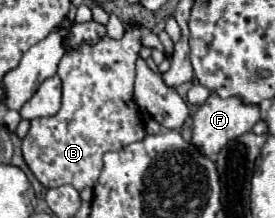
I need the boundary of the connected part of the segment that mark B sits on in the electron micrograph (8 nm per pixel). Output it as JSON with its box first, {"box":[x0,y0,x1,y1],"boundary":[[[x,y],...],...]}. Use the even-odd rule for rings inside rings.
{"box":[22,26,146,190],"boundary":[[[130,26],[122,40],[102,38],[96,46],[82,44],[82,48],[64,54],[58,66],[58,76],[62,80],[62,108],[52,118],[38,118],[30,122],[30,130],[22,140],[22,154],[28,168],[46,188],[56,188],[62,184],[78,186],[78,190],[86,186],[94,186],[102,172],[102,156],[108,150],[122,150],[124,146],[138,142],[146,136],[144,122],[138,118],[138,106],[132,100],[134,88],[134,64],[138,58],[140,44],[140,28]]]}

